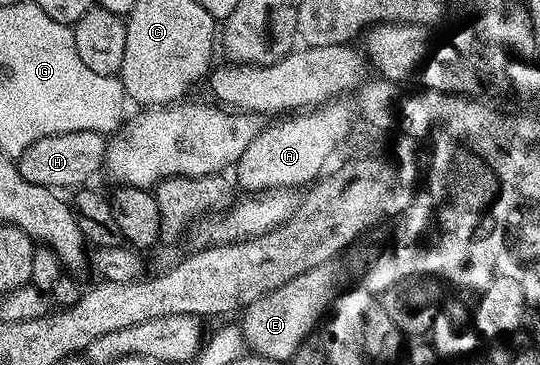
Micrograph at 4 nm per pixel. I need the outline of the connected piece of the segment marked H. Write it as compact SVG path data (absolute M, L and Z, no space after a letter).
M72 131L43 137L24 151L17 163L17 172L27 181L40 187L62 189L61 187L80 188L90 182L89 178L105 165L106 136L98 131Z

